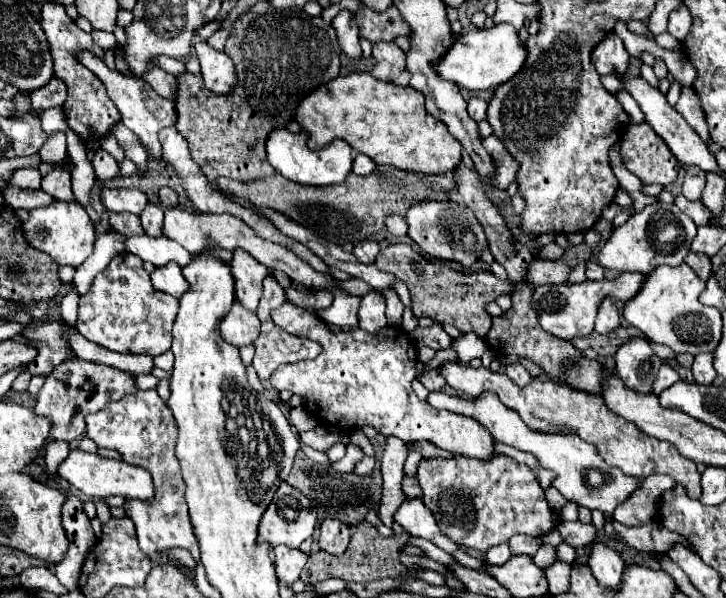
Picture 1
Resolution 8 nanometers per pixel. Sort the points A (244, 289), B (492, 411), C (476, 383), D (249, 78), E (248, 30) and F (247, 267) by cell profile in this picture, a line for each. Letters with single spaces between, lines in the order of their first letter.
A F
B
C
D E

